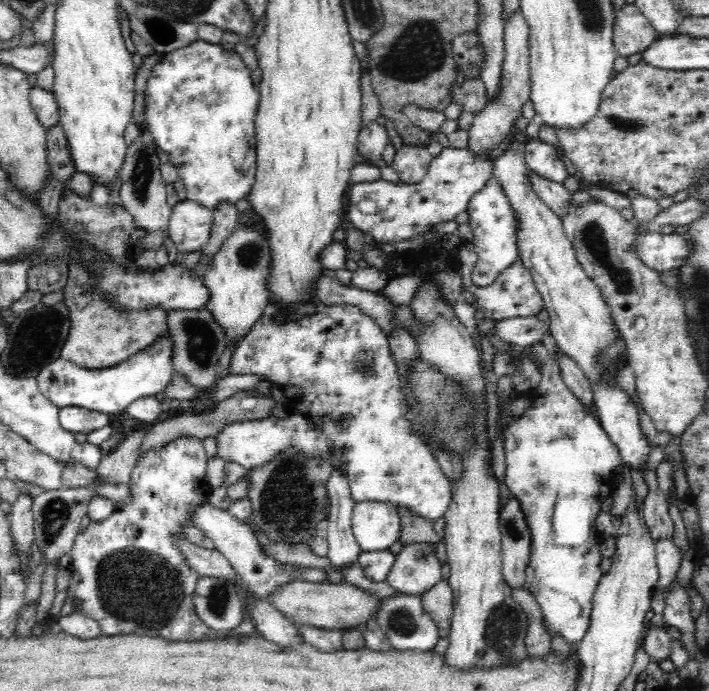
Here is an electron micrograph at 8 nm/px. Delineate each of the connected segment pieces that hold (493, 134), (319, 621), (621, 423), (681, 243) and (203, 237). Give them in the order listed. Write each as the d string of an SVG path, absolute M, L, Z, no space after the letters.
M518 8L510 14L510 18L505 21L505 31L503 34L505 46L505 57L502 65L501 87L497 92L497 97L492 99L479 111L474 118L474 123L470 126L469 142L467 148L475 154L484 154L492 148L496 148L506 136L510 129L515 126L515 121L520 118L522 104L530 100L530 45L529 45L529 26L522 11Z
M290 582L278 586L274 592L268 594L267 602L273 609L284 615L294 626L310 625L326 629L349 630L358 628L358 624L365 626L370 614L376 615L380 600L366 594L364 589L356 588L352 584L312 584L312 582Z
M593 386L594 405L599 410L599 421L606 431L610 441L618 447L619 456L626 467L632 471L641 471L643 474L648 470L648 460L652 445L647 435L640 427L640 416L638 410L633 406L631 399L623 390L609 386Z
M652 230L649 233L640 234L635 250L648 268L660 273L663 270L680 268L686 263L686 258L693 253L693 244L684 234Z
M186 199L173 207L167 232L177 252L196 252L208 242L212 225L213 211Z

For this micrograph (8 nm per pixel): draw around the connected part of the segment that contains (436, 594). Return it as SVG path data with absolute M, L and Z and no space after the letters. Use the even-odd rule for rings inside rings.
M441 580L422 596L422 607L438 625L438 638L446 638L453 617L453 594L449 582Z

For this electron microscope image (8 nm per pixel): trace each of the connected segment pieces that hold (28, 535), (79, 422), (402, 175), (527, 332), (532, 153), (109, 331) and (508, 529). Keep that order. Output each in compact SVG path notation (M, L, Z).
M20 493L16 502L7 507L10 528L16 539L18 549L29 553L29 546L33 545L33 498L25 493Z
M76 406L59 408L59 421L64 430L90 434L98 428L110 425L111 415Z
M403 145L395 152L391 167L402 182L414 184L424 178L432 159L427 147Z
M536 316L518 317L498 321L493 329L508 343L521 347L534 346L543 342L545 335L550 332L550 322L540 321Z
M529 138L526 143L525 161L530 170L553 183L562 183L569 176L566 165L554 146L546 144L538 138Z
M74 261L68 265L67 278L60 287L63 290L62 303L68 309L70 320L68 337L60 350L62 359L89 370L111 368L150 347L167 334L166 311L160 307L120 311L110 305L106 297L92 289L92 282L94 279L84 265L76 265Z
M511 497L499 514L502 533L502 578L511 589L523 586L526 564L530 558L530 531L518 499Z

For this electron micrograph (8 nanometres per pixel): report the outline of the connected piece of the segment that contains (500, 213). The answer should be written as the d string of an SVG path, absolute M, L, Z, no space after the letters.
M491 176L477 193L471 196L466 210L469 214L469 225L473 230L473 244L477 252L477 261L471 273L472 282L479 287L488 286L495 278L518 258L516 234L518 229L514 210L498 183L498 178Z

